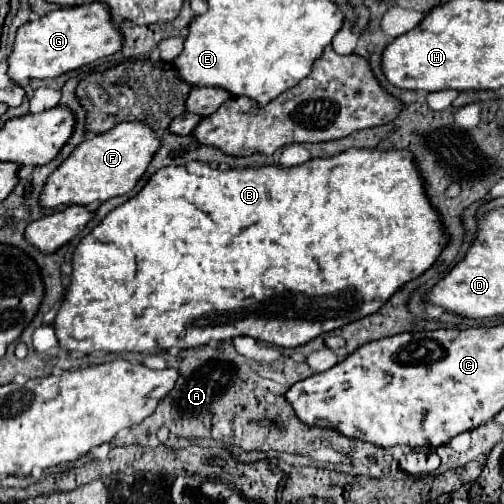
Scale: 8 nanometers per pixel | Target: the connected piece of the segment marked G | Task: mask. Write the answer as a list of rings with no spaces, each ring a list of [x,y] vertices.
[[[82,5],[82,7],[60,7],[56,11],[46,13],[40,19],[24,23],[12,45],[12,53],[8,55],[8,77],[14,83],[26,79],[52,79],[66,71],[88,65],[100,57],[114,55],[120,51],[122,37],[116,27],[112,27],[110,13],[104,5]]]

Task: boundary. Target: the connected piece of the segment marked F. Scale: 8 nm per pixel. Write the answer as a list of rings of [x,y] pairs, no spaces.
[[[140,121],[116,125],[108,133],[90,135],[70,153],[70,157],[58,169],[48,175],[40,193],[40,205],[94,205],[124,195],[132,191],[136,181],[144,175],[158,147],[160,139],[152,133],[152,129],[148,129],[148,125],[140,125]]]

